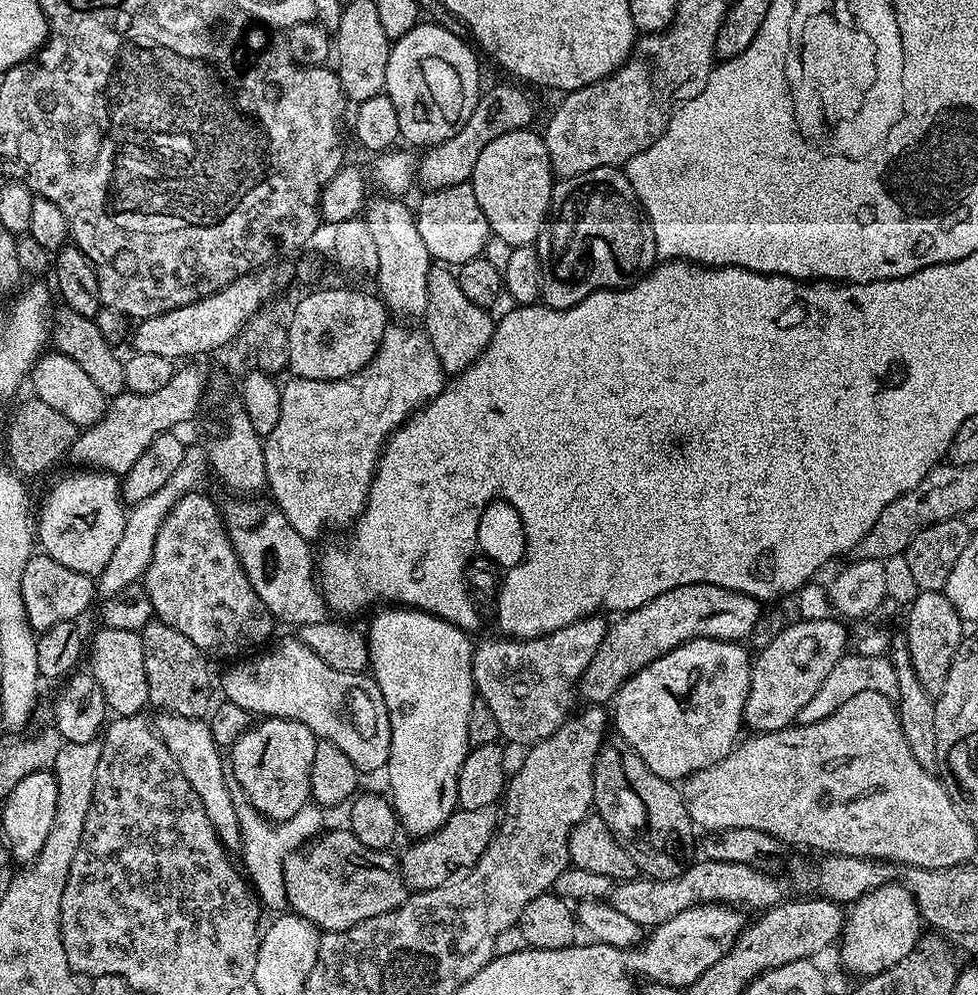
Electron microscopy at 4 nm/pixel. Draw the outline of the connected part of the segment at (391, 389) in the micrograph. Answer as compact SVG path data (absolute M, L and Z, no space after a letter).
M388 327L382 334L375 358L358 374L345 380L302 380L292 378L280 390L280 413L274 430L263 437L266 458L266 485L271 499L286 514L286 522L310 542L316 542L320 532L331 524L355 525L368 501L368 488L376 464L388 437L416 411L432 400L446 383L444 367L434 354L430 338L420 330L407 332L404 328Z

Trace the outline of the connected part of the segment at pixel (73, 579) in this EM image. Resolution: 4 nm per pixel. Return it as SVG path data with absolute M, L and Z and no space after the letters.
M33 554L30 562L26 562L26 571L22 573L22 602L26 602L26 618L37 633L50 630L50 626L58 626L58 622L79 621L80 615L97 596L98 584L93 577L70 570L70 566L54 562L54 558Z

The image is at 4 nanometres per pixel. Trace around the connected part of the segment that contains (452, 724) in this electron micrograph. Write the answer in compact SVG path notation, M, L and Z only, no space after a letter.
M390 606L376 615L366 628L368 659L390 720L391 746L386 773L390 782L392 805L401 827L411 837L429 836L449 820L458 808L458 770L468 757L469 735L466 722L476 699L472 672L473 641L463 629L428 612L403 606Z

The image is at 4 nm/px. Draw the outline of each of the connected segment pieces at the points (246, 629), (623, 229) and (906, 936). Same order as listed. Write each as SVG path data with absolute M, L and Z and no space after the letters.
M193 490L182 498L166 514L158 536L154 538L154 552L148 568L142 577L146 594L150 594L150 602L155 619L166 626L174 626L178 634L186 634L194 646L209 658L215 656L236 656L239 652L251 653L251 648L259 649L269 643L268 635L272 632L274 621L266 606L254 594L254 586L246 578L240 565L238 554L228 537L228 529L224 526L224 517L218 504L200 490Z
M595 168L586 174L557 179L552 186L548 222L534 245L540 259L540 300L550 308L569 308L603 288L628 288L658 263L654 230L628 181L627 171Z
M899 882L883 884L851 905L844 921L842 939L838 944L840 960L848 968L857 968L861 977L876 976L902 962L902 958L906 958L906 954L914 950L921 935L920 911L908 889Z

